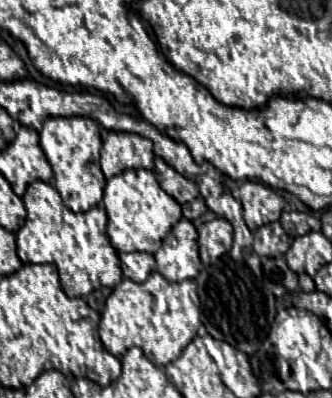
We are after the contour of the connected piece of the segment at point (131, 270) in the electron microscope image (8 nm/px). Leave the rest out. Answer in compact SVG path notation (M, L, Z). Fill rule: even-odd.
M119 253L123 277L131 281L145 281L155 271L155 259L151 253Z

